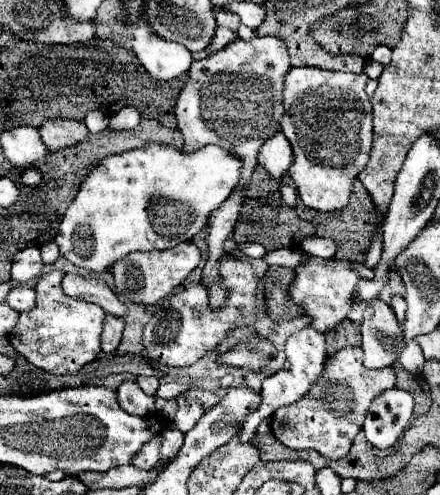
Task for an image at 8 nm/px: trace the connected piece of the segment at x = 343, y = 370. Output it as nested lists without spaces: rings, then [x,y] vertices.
[[[346,347],[328,357],[324,375],[300,401],[280,407],[272,415],[272,433],[280,443],[292,449],[326,449],[326,459],[340,459],[348,453],[354,437],[362,429],[364,415],[368,413],[370,401],[384,389],[392,389],[396,383],[394,367],[372,371],[362,363],[362,347]]]

